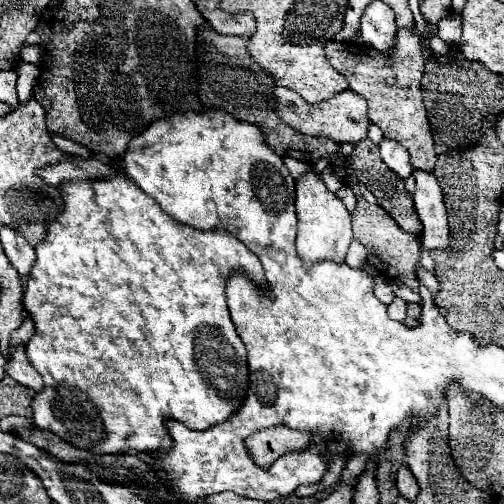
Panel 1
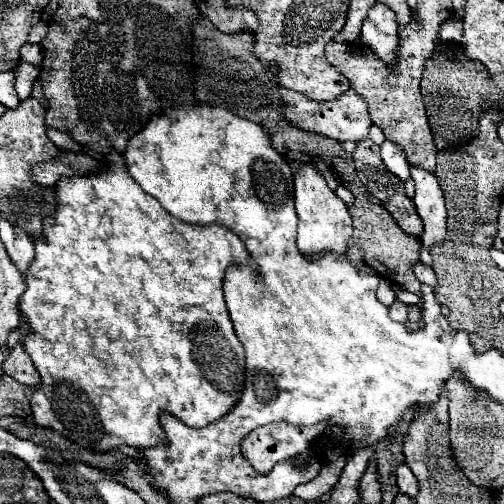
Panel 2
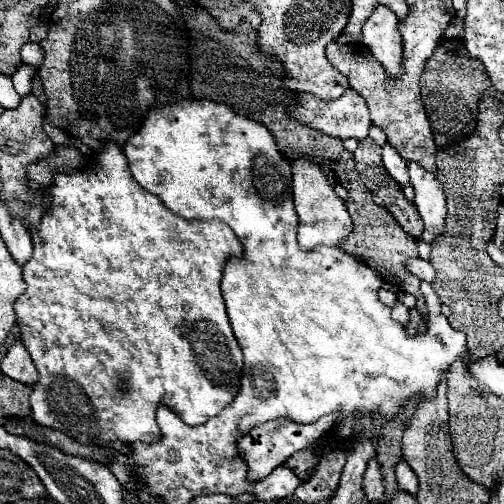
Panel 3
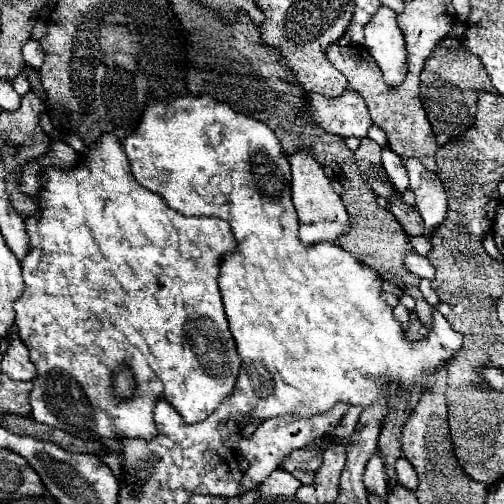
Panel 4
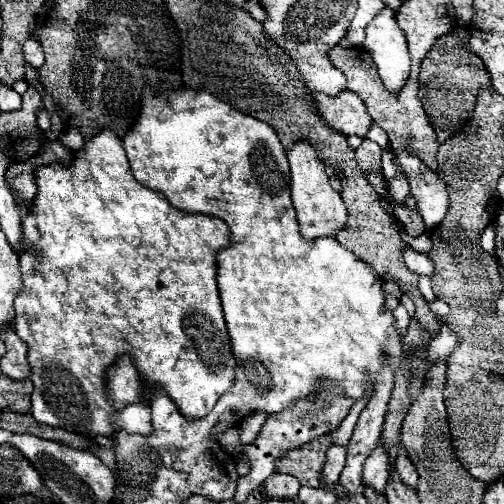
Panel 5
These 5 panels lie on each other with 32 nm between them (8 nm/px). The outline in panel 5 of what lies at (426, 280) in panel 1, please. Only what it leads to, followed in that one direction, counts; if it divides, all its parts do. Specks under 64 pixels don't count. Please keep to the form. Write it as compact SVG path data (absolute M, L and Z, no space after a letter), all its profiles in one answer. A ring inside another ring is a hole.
M410 246L404 248L404 262L406 262L406 266L408 266L412 272L416 272L416 274L432 276L432 272L434 272L434 266L432 266L430 258L428 258L426 254L422 254L422 252L416 252L416 250L410 248Z

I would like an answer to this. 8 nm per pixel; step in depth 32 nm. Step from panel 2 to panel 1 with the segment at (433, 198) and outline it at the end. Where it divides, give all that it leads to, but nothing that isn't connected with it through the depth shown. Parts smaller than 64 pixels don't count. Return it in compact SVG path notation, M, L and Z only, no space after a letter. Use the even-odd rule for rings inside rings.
M414 170L416 192L414 204L416 212L424 224L420 242L424 250L446 250L448 248L448 220L442 198L442 188L434 174L424 170Z

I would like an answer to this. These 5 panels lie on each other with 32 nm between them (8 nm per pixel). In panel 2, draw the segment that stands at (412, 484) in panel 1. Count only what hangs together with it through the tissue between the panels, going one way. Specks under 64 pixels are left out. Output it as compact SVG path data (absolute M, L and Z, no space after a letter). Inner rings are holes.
M400 464L396 468L396 480L398 480L398 488L402 494L408 494L410 498L414 498L418 494L418 480L406 464Z

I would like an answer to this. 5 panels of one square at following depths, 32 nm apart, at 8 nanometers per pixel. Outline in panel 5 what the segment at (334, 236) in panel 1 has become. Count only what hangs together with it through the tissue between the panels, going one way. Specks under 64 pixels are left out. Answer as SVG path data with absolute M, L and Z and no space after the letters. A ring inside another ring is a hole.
M300 140L290 148L288 162L290 162L290 172L292 172L292 184L290 184L292 204L298 214L302 236L308 240L318 238L318 236L336 236L336 232L346 226L348 214L346 214L346 206L340 192L336 192L330 186L328 174L324 170L324 162L318 158L316 148L308 140Z

